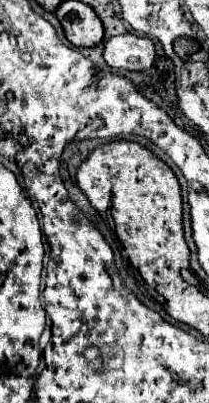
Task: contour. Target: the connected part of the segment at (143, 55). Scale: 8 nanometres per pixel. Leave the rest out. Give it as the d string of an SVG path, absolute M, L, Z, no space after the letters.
M134 34L112 36L110 40L104 42L102 56L110 68L144 72L154 62L154 44L146 36Z

